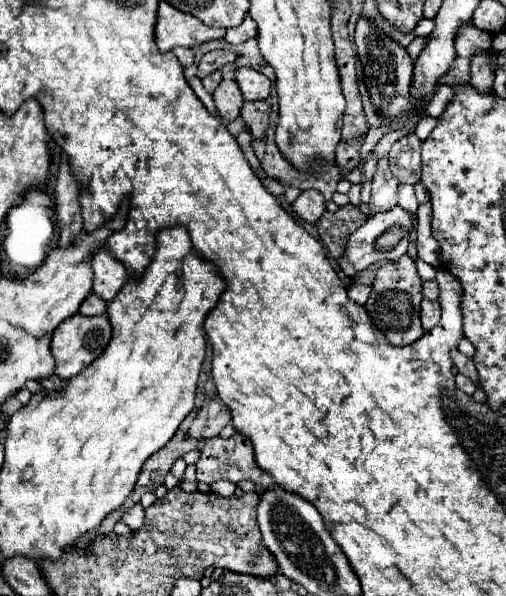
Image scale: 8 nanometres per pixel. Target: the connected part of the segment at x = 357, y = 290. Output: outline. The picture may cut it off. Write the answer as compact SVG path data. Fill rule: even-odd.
M352 284L352 286L348 288L348 294L350 294L350 298L352 298L354 302L358 302L358 304L364 304L364 302L368 300L368 296L370 296L370 286Z

